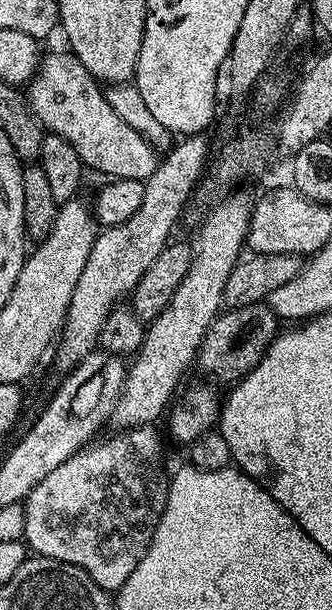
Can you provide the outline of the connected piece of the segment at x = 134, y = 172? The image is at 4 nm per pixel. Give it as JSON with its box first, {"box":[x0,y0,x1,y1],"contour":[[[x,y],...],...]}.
{"box":[25,51,160,182],"contour":[[[70,51],[51,52],[42,57],[39,62],[39,69],[36,70],[31,83],[26,85],[25,95],[27,105],[33,110],[33,114],[43,125],[50,135],[65,138],[77,150],[77,154],[83,159],[84,165],[95,172],[100,172],[103,178],[114,178],[116,180],[141,180],[146,182],[148,178],[157,170],[160,157],[157,149],[152,146],[133,126],[128,126],[125,121],[118,116],[117,110],[109,106],[106,91],[101,87],[100,81],[95,79],[85,66]]]}

